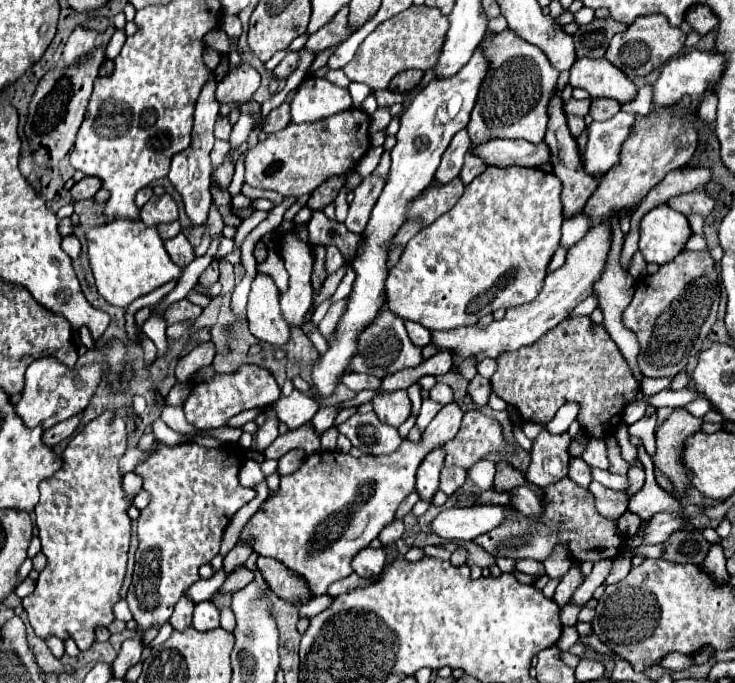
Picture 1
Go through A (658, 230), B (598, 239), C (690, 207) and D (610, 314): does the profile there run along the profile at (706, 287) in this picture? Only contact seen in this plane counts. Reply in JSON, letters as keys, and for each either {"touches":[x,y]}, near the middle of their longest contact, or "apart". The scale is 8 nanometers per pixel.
{"A":{"touches":[673,259]},"B":"apart","C":"apart","D":{"touches":[631,330]}}

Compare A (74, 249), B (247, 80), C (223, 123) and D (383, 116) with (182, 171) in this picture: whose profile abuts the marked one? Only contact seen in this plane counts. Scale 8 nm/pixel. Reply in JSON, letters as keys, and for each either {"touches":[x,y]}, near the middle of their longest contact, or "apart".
{"A":"apart","B":{"touches":[215,93]},"C":{"touches":[213,127]},"D":"apart"}

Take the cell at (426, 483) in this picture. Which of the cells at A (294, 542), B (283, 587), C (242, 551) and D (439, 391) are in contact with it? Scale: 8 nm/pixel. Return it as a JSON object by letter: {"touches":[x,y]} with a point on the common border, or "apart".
{"A":{"touches":[420,464]},"B":"apart","C":"apart","D":"apart"}

